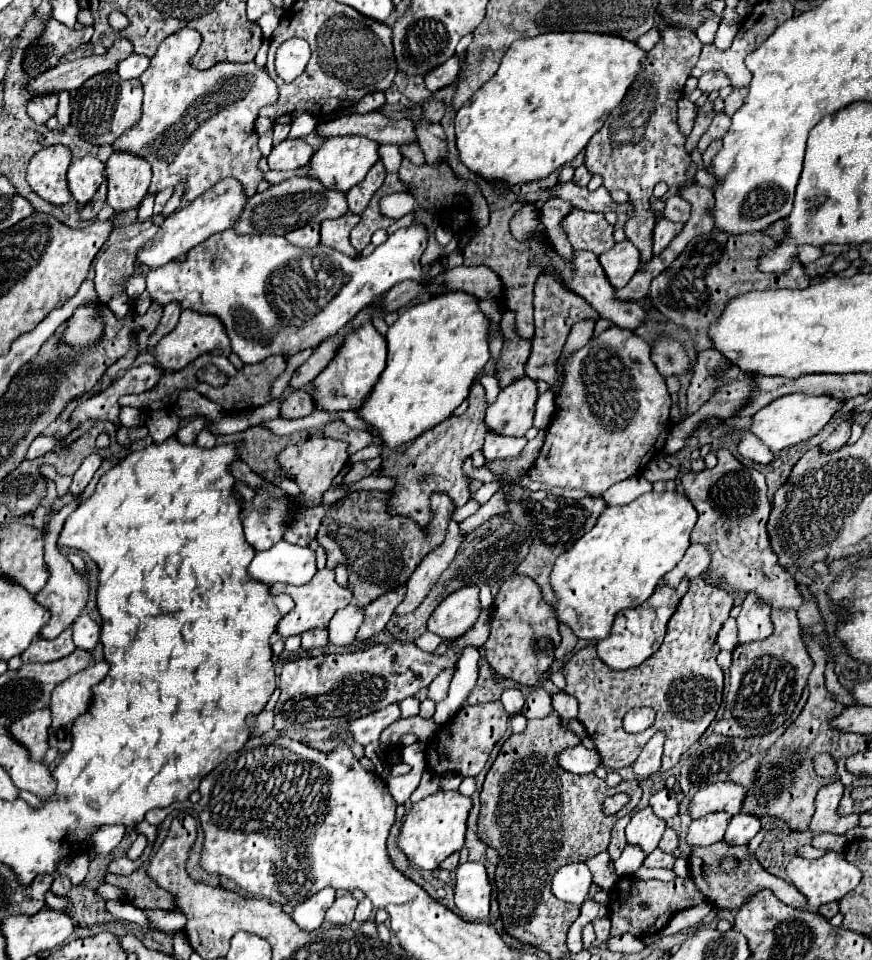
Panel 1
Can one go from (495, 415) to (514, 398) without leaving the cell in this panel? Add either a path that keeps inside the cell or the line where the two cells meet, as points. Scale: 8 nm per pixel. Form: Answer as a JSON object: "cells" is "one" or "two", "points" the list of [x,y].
{"cells":"one","points":[[506,416]]}

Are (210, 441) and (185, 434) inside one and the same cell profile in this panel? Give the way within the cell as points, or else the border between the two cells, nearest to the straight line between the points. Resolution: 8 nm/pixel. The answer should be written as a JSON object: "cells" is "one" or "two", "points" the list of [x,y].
{"cells":"two","points":[[194,443],[199,433],[205,428],[205,425],[207,425],[207,419]]}

